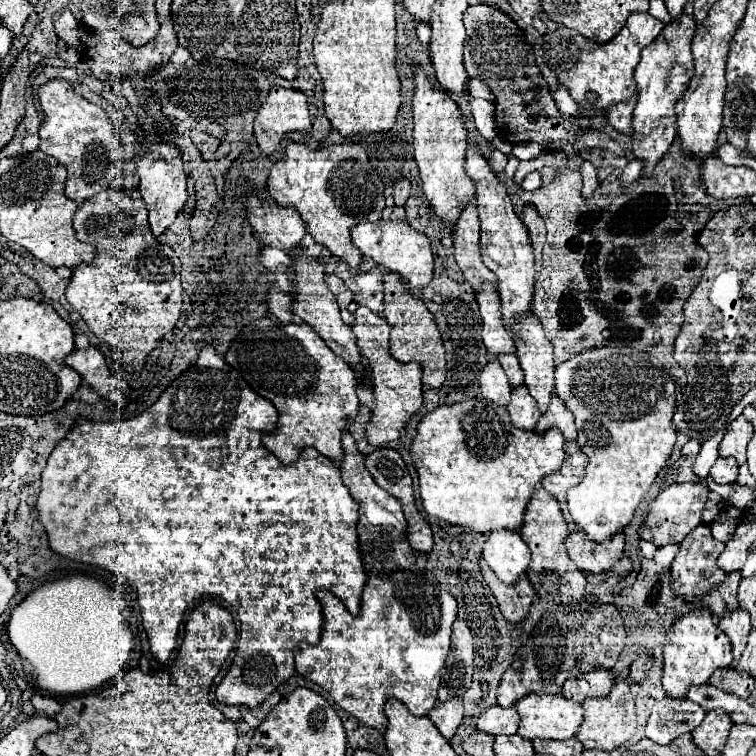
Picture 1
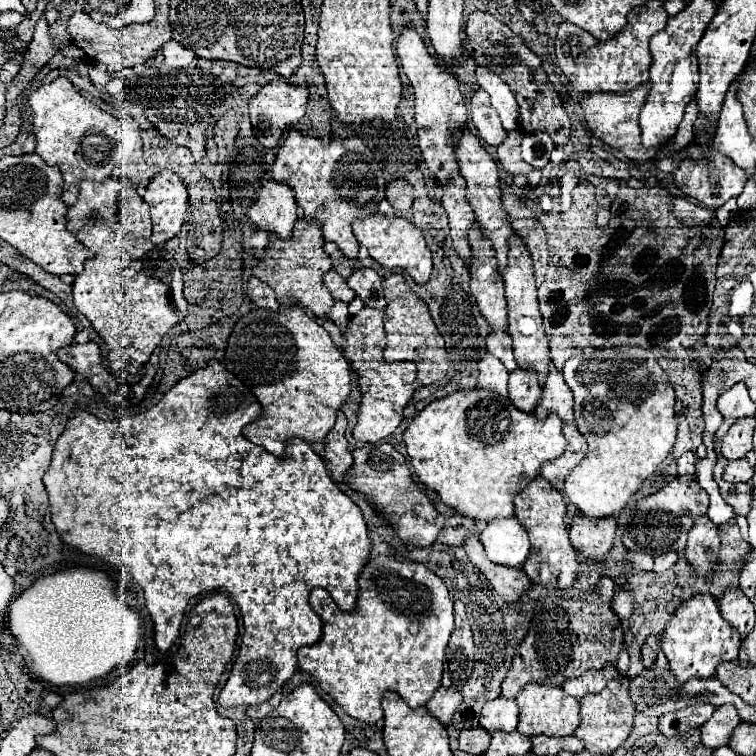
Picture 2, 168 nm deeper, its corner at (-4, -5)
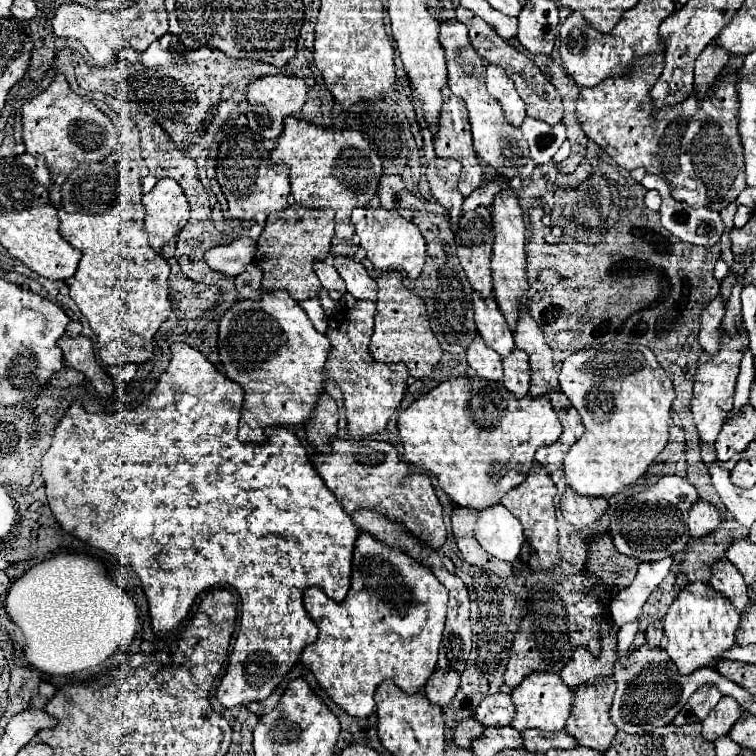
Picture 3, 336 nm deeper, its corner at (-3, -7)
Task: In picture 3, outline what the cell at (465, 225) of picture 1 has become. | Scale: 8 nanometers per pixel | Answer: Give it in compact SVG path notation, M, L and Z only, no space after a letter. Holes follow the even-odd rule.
M435 157L427 163L427 181L431 187L431 195L441 203L449 213L449 225L455 233L459 227L459 217L463 213L463 197L457 189L461 173L461 163L457 159L441 159Z

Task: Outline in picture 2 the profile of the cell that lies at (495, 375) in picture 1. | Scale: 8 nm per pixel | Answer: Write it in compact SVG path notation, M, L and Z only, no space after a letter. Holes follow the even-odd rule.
M486 353L482 355L482 359L478 361L478 387L484 387L484 389L492 389L500 395L508 395L508 371L506 367L502 365L502 361L498 361L494 355Z

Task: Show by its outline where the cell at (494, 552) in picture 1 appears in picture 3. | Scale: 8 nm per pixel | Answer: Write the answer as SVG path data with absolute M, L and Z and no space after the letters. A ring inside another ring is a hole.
M493 505L479 513L475 537L489 555L509 563L519 559L521 547L525 543L521 523L503 505Z

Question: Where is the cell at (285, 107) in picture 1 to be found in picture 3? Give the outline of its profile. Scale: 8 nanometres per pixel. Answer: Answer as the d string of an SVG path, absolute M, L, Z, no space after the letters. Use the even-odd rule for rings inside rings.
M283 73L261 77L247 87L249 127L255 133L261 133L261 137L265 137L265 139L275 139L283 131L283 119L289 117L289 115L297 115L303 109L305 99L307 99L307 89L305 89L305 83L299 77L283 75Z

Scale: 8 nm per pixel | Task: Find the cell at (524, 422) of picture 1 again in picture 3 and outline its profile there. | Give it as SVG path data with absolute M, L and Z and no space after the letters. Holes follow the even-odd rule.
M515 349L509 357L503 359L503 385L513 393L515 399L523 399L529 395L531 383L531 365L525 351Z

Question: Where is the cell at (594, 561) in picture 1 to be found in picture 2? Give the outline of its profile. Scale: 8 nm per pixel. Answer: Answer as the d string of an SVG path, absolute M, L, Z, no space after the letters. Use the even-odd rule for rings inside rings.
M580 511L570 523L570 541L576 551L590 559L608 555L616 533L616 519L586 519Z

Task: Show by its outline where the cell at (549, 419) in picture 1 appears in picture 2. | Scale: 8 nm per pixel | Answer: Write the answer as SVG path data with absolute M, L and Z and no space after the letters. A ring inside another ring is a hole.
M550 363L550 371L548 371L548 377L546 377L546 383L542 385L542 395L540 395L538 407L534 409L534 415L538 419L546 419L546 415L550 411L554 411L554 413L558 413L558 417L562 421L572 423L574 421L572 405L574 405L572 391L564 383L562 373L554 367L554 363Z

